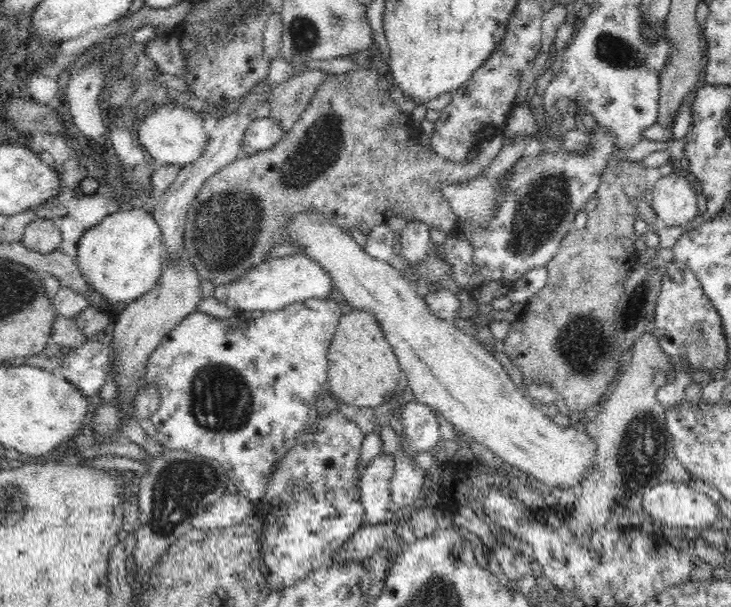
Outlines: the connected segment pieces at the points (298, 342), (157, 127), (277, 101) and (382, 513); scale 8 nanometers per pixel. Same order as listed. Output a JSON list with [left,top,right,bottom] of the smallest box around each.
[[142,298,342,503],[136,103,211,166],[268,70,331,134],[360,453,401,526]]

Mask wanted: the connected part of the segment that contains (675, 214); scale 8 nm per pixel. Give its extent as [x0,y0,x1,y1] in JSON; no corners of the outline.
[652,172,700,228]

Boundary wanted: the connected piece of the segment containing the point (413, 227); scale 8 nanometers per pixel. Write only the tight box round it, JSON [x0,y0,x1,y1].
[400,220,430,266]

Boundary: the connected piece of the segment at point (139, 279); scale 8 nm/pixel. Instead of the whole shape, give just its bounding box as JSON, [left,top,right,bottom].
[76,208,163,304]

